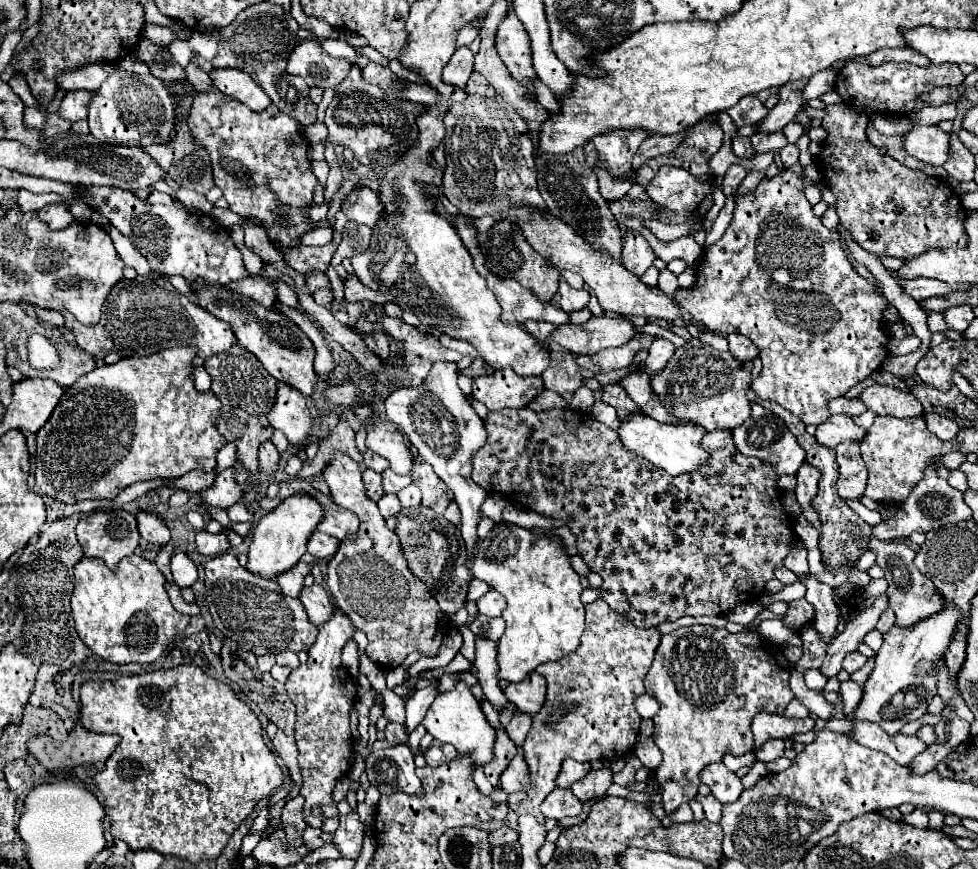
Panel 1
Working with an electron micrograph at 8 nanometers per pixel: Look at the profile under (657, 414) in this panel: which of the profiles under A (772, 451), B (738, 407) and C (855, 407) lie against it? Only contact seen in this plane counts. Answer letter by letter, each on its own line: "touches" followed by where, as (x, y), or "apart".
A: apart
B: touches (661, 403)
C: apart

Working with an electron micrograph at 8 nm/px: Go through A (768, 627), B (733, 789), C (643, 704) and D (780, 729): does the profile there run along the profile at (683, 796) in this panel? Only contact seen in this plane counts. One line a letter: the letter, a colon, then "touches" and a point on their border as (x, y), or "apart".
A: touches (767, 641)
B: touches (705, 767)
C: touches (656, 701)
D: touches (752, 720)

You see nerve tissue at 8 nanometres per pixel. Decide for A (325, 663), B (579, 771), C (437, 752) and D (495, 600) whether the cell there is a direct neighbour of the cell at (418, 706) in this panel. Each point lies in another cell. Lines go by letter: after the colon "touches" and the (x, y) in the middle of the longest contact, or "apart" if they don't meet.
A: apart
B: apart
C: apart
D: apart

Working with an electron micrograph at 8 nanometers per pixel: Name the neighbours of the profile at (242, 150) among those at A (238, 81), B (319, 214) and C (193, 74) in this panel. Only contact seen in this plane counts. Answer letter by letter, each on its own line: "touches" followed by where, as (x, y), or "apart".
A: touches (240, 101)
B: touches (307, 216)
C: touches (204, 89)

